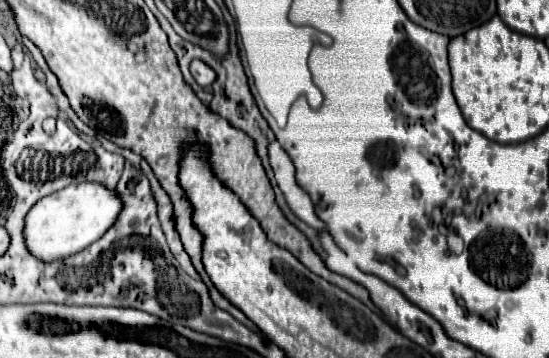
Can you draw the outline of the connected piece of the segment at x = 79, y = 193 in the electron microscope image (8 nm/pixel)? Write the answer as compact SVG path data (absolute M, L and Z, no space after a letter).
M77 182L41 198L25 218L27 248L37 258L51 262L55 258L67 258L95 240L99 240L117 220L123 210L123 202L117 190L109 190L101 182Z

